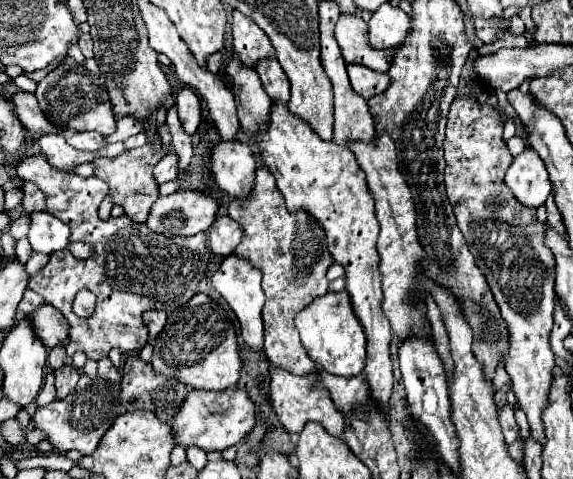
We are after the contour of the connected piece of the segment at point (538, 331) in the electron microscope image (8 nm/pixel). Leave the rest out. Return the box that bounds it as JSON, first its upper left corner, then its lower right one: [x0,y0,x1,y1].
[444,95,554,445]

